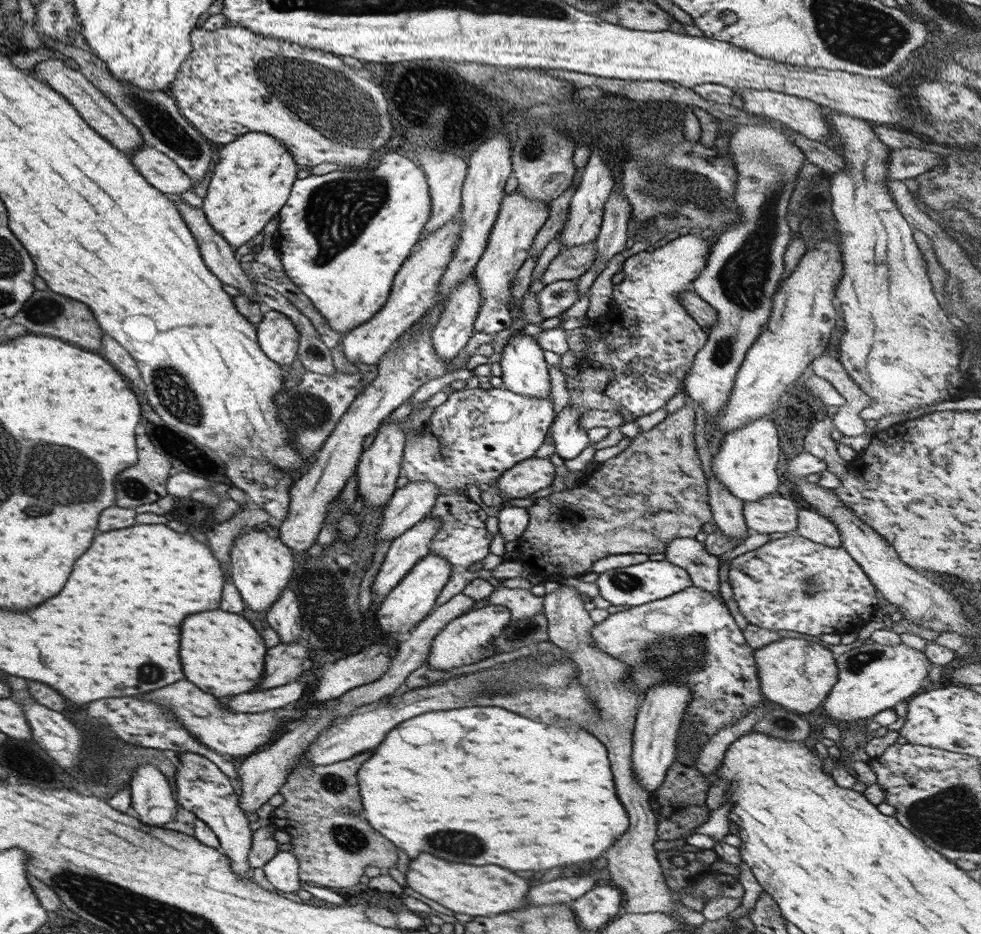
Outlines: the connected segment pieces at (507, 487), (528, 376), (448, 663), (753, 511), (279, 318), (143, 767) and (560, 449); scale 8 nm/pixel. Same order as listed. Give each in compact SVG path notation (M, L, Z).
M530 457L502 472L495 483L503 501L527 500L527 496L551 485L554 476L554 466L547 458Z
M521 328L506 331L497 352L501 353L500 360L497 360L501 367L501 380L505 389L514 394L529 397L541 398L550 392L549 365L543 360L543 350L537 346L533 335L524 335Z
M485 605L478 609L469 610L453 618L433 637L425 663L433 670L451 670L451 668L475 664L483 658L493 656L497 649L495 649L495 645L489 645L488 641L499 636L508 622L507 608L502 606Z
M772 495L755 502L742 502L742 515L750 533L795 533L797 529L795 502Z
M264 309L261 320L255 326L259 348L261 348L261 352L263 352L271 362L275 362L275 364L279 364L279 366L286 368L296 359L299 344L298 332L285 314L275 312L275 310Z
M150 763L139 764L133 772L133 776L129 778L128 787L130 789L130 806L135 810L141 824L159 829L163 824L174 821L173 816L177 810L174 793L165 776L155 766Z
M569 406L564 407L558 416L553 420L549 431L555 446L555 453L563 460L573 460L584 448L590 446L585 428L579 427L576 423L580 413L577 413Z

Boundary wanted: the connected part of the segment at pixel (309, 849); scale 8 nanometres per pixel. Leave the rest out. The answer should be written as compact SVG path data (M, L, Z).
M363 752L353 760L311 768L299 764L279 787L283 802L273 809L268 822L291 838L288 844L297 860L301 883L328 889L351 888L358 884L367 866L382 871L395 867L397 848L365 822L359 804L355 772L367 756L369 752Z

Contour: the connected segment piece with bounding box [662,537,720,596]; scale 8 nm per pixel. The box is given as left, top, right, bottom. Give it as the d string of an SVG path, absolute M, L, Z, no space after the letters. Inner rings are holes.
M693 537L673 539L664 545L662 552L665 561L687 572L693 586L720 596L717 579L719 560L703 550L703 542Z

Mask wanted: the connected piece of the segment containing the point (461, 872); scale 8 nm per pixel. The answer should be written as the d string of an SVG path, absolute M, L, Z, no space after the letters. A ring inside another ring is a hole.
M419 854L415 860L409 862L404 875L407 887L455 914L483 917L521 910L527 906L525 896L529 890L529 882L521 876L515 876L507 868L499 868L495 864L487 864L487 866L451 864L431 858L429 854Z

